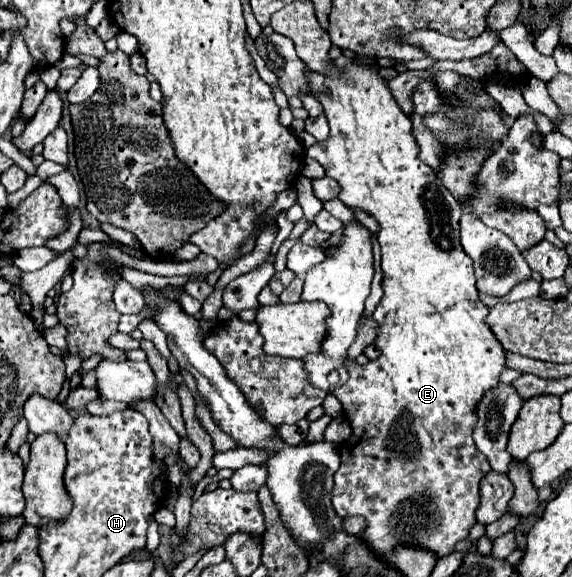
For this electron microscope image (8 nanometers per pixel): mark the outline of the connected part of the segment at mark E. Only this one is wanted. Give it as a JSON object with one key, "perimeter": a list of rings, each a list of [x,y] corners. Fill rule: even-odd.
{"perimeter":[[[371,64],[345,68],[345,76],[325,78],[325,84],[329,88],[329,96],[319,94],[317,100],[323,104],[325,116],[329,120],[331,134],[329,134],[329,138],[325,142],[309,146],[307,156],[315,158],[325,168],[327,176],[341,184],[339,200],[347,208],[361,210],[361,212],[365,212],[365,214],[369,214],[369,216],[373,216],[377,220],[377,224],[379,224],[377,240],[379,240],[379,246],[381,246],[381,268],[383,268],[383,298],[381,298],[381,302],[377,304],[377,308],[373,312],[373,320],[377,322],[377,338],[375,338],[373,344],[375,344],[377,350],[381,350],[381,356],[377,360],[371,360],[365,366],[359,366],[359,364],[347,360],[349,380],[347,380],[347,384],[333,390],[333,394],[343,404],[343,416],[347,418],[347,422],[353,428],[351,438],[341,444],[341,466],[335,472],[333,508],[341,518],[343,516],[363,516],[365,524],[367,524],[363,534],[361,534],[363,540],[367,540],[367,544],[371,544],[371,548],[375,548],[375,550],[379,550],[383,554],[395,552],[397,546],[413,546],[413,548],[423,548],[423,550],[435,552],[437,558],[443,558],[443,556],[449,556],[455,550],[455,544],[459,544],[461,540],[465,540],[469,536],[469,530],[477,522],[475,520],[475,508],[479,506],[479,482],[483,480],[483,476],[487,476],[491,466],[489,466],[489,460],[475,448],[475,440],[473,440],[473,430],[475,430],[475,420],[477,420],[475,418],[475,408],[477,408],[479,400],[487,392],[491,392],[491,390],[495,390],[499,386],[499,376],[507,368],[507,364],[505,364],[507,358],[505,358],[503,346],[499,346],[499,340],[495,340],[495,334],[491,332],[491,326],[485,324],[489,308],[479,300],[479,292],[475,288],[471,258],[467,256],[467,252],[463,252],[463,248],[459,244],[459,216],[463,214],[463,208],[451,196],[451,192],[447,192],[441,178],[417,158],[419,146],[417,146],[417,142],[415,142],[415,138],[411,134],[409,116],[391,98],[391,92],[389,92],[387,84],[371,68]],[[379,422],[393,422],[393,426],[385,434],[385,432],[379,430],[379,426],[377,426]]]}

